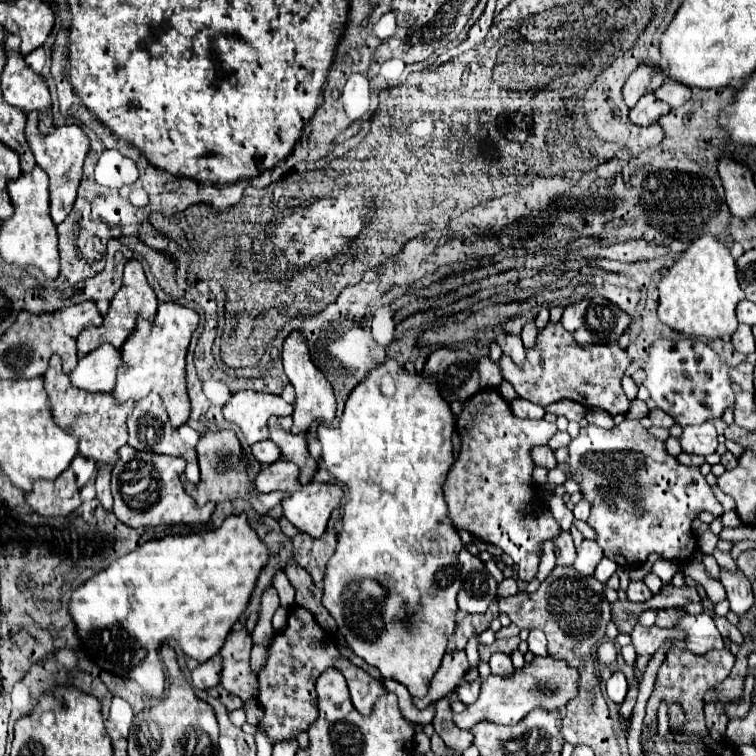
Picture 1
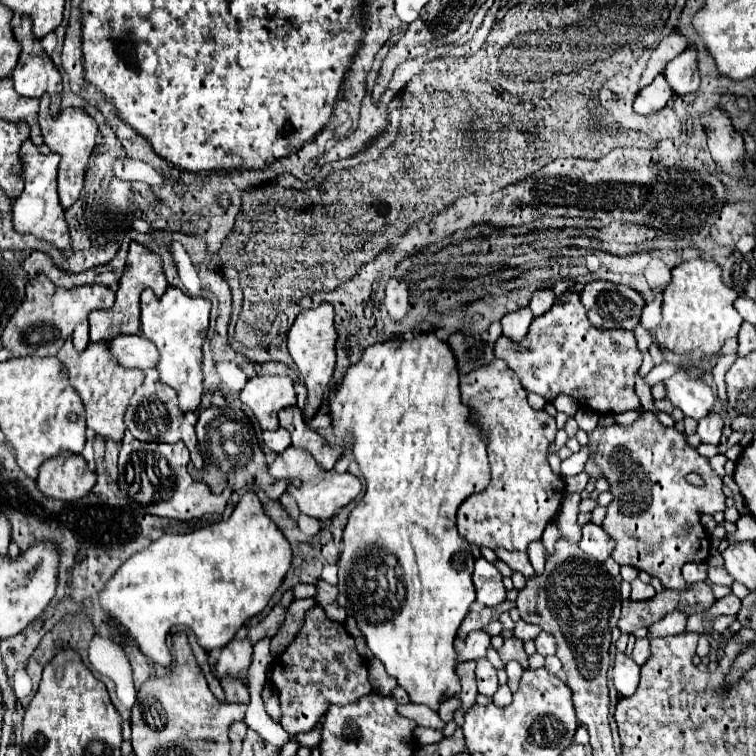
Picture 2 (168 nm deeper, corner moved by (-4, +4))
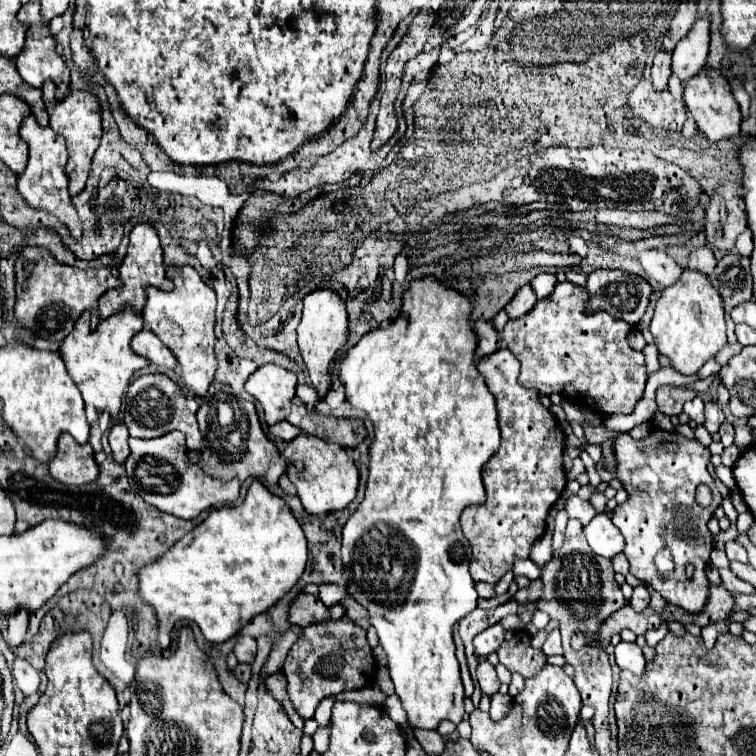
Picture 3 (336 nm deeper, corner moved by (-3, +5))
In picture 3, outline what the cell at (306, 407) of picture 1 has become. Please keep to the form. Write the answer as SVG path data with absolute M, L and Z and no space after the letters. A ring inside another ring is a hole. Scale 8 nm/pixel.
M315 290L303 300L303 318L297 328L297 344L301 358L307 366L309 378L319 394L319 400L325 398L331 386L331 362L335 360L337 350L347 342L347 310L341 298L333 290Z

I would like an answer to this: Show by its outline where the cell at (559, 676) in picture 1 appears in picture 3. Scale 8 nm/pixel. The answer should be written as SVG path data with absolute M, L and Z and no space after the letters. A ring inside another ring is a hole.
M499 692L491 696L491 710L489 710L489 716L493 720L499 720L505 716L505 712L510 710L513 702L512 697L509 694L501 694Z

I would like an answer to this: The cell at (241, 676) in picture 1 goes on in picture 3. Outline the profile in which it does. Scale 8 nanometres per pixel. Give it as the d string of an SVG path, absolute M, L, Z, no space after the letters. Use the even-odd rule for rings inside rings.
M299 594L287 612L287 620L291 626L307 626L311 622L317 620L327 620L329 612L327 606L317 598L317 596L309 596L309 594Z

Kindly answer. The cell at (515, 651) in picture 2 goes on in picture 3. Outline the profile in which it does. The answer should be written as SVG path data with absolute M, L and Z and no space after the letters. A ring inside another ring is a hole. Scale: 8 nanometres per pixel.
M515 632L511 640L505 640L497 650L499 662L511 672L519 672L523 678L535 676L545 666L543 650L533 650L527 632Z

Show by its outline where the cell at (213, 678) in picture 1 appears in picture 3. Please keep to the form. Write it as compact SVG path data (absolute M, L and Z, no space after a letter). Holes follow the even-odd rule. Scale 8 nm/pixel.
M239 634L237 636L237 642L235 642L235 648L233 648L233 654L237 656L237 660L243 662L243 664L253 664L255 652L257 652L255 638L245 636L245 634Z

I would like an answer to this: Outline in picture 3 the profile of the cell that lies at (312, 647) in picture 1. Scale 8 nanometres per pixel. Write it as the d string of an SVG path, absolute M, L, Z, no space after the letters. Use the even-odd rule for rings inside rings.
M343 616L339 620L321 620L321 624L305 626L301 638L291 646L281 672L287 678L287 694L293 708L303 720L311 720L323 698L365 688L375 674L375 660L365 640L365 630Z

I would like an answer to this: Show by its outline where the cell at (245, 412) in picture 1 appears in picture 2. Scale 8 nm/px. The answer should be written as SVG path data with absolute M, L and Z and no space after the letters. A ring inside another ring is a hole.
M280 375L252 377L240 391L240 399L254 411L262 429L276 431L278 411L296 405L294 381L290 377L280 377Z

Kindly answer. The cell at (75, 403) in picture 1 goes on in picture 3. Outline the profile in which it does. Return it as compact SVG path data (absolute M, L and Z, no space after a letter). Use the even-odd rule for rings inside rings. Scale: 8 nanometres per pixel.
M125 308L117 316L99 322L95 330L89 328L89 312L83 312L75 324L75 330L63 340L59 350L61 358L65 360L65 366L71 378L75 380L85 404L93 406L97 412L109 412L113 418L117 418L121 398L129 386L131 376L149 364L145 358L137 356L129 346L129 340L141 328L143 318L137 316L131 308Z

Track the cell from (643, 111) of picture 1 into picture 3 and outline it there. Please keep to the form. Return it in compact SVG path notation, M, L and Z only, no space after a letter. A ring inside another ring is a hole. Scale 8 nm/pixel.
M659 52L655 56L655 62L653 62L653 68L651 68L651 82L653 82L653 90L661 92L667 88L667 80L671 76L671 54L669 52Z

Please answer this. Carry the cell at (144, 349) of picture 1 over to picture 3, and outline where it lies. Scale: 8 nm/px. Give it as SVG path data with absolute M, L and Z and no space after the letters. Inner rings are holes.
M190 266L169 267L167 276L175 284L171 292L161 292L153 286L145 288L147 304L143 308L145 328L151 330L177 358L181 366L181 386L193 390L195 396L205 396L215 374L215 292L201 280Z

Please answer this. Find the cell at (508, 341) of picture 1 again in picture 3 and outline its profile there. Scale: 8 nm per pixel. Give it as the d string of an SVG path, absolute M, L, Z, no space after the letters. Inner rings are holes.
M527 284L527 286L523 286L517 294L515 294L515 298L505 306L505 310L507 310L507 316L511 318L511 320L517 320L517 318L521 318L521 316L525 316L533 306L535 306L535 294L533 294L533 290L531 290L531 286Z

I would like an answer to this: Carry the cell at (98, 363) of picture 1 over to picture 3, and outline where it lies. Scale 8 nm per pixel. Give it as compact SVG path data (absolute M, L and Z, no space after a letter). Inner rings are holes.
M141 330L133 336L131 348L135 354L147 358L155 366L165 366L165 368L175 368L177 360L173 358L171 350L151 332L151 330Z

